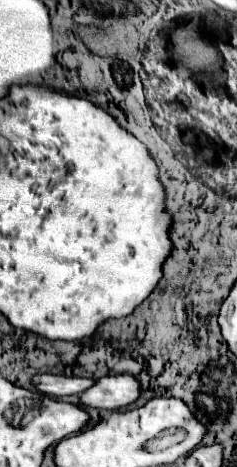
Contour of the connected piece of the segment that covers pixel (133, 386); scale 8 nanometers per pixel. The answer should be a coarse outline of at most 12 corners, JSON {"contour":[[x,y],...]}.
{"contour":[[132,375],[98,379],[82,407],[122,409],[142,391]]}

